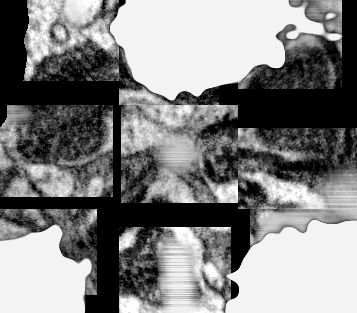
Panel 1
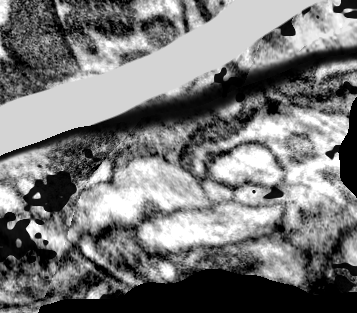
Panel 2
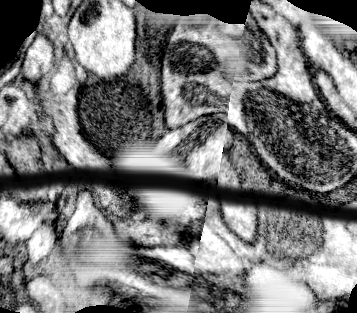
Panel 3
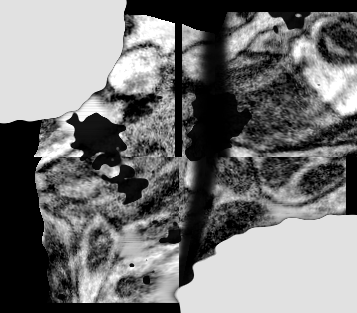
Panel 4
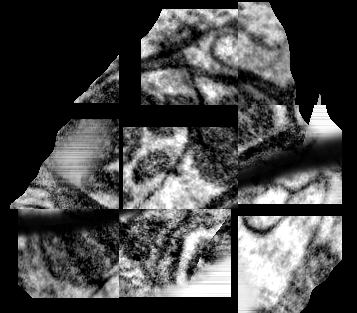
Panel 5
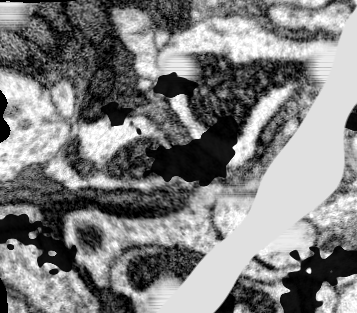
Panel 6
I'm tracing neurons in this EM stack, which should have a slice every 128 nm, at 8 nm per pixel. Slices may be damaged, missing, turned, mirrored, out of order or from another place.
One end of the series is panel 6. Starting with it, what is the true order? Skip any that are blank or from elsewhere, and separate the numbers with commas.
6, 1, 5, 2, 3, 4

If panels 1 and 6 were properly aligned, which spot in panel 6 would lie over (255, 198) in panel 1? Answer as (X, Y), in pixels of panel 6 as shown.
(117, 159)

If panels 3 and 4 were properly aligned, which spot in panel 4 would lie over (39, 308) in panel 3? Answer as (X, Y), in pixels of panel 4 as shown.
(43, 144)

